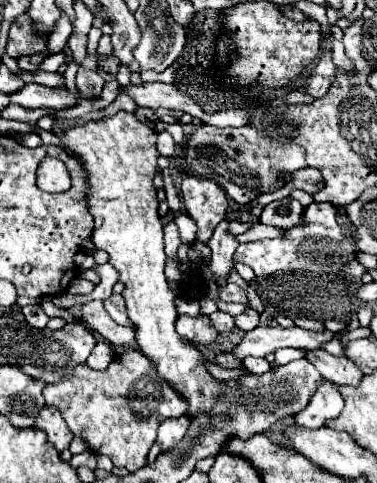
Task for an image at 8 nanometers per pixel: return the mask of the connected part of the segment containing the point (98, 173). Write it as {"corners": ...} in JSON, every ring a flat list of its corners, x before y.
{"corners":[[118,112,112,118,88,122,78,128,56,128,54,134,82,158,82,166,88,170,88,204,96,222,92,242,98,250,110,254,110,264,120,272,120,282,126,286,122,296,126,300,128,318,136,326,140,350,154,360,158,374,186,398,190,416,200,408,210,410,220,398,220,382,208,374,206,356,174,330,178,318,174,306,176,294,168,288,164,276,168,256,162,242,158,198,152,186,158,160,156,132,146,124,140,124,134,114]]}

